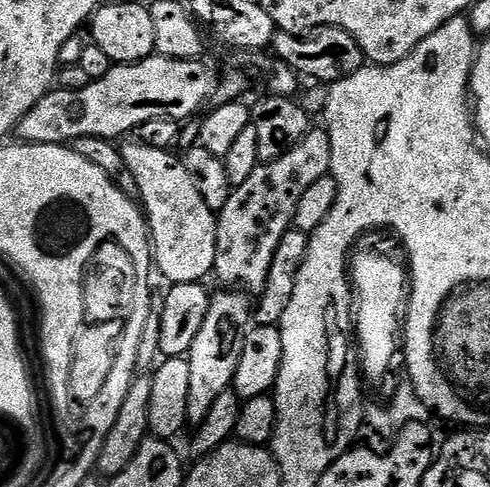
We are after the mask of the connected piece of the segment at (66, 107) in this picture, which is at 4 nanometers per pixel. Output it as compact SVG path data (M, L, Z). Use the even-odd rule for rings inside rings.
M145 57L143 61L118 63L104 75L104 79L96 79L83 89L51 88L49 93L24 115L16 133L23 142L31 145L65 145L69 146L76 139L85 137L105 137L119 139L125 133L133 134L139 125L148 123L148 119L172 119L185 122L197 109L202 109L213 98L216 84L216 73L205 65L205 60L189 61L188 59L168 59L167 57Z

